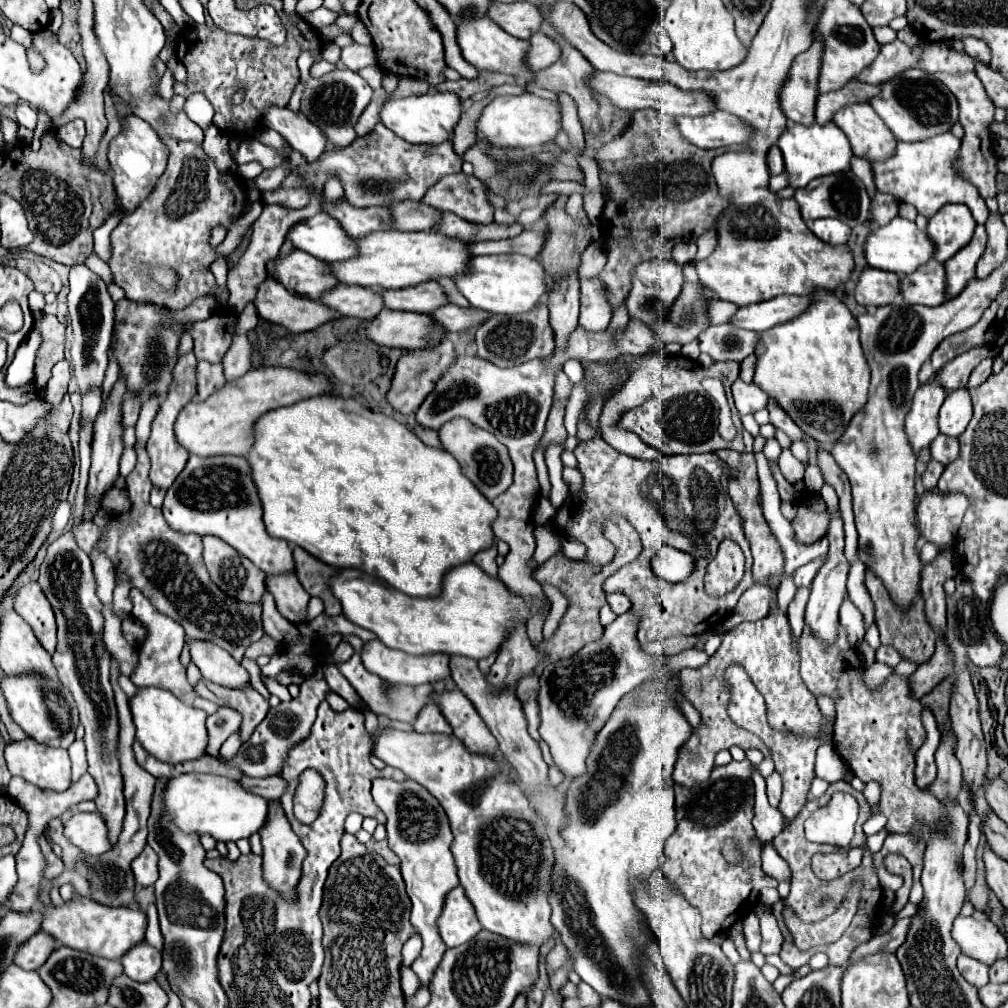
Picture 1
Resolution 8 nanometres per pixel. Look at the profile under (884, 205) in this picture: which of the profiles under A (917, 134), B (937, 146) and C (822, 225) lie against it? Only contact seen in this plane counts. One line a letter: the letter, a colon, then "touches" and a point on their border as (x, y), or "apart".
A: apart
B: touches (890, 195)
C: apart

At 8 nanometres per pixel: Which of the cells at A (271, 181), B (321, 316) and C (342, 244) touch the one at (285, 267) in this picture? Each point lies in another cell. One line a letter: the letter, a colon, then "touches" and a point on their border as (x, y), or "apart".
A: apart
B: touches (294, 293)
C: touches (313, 255)

